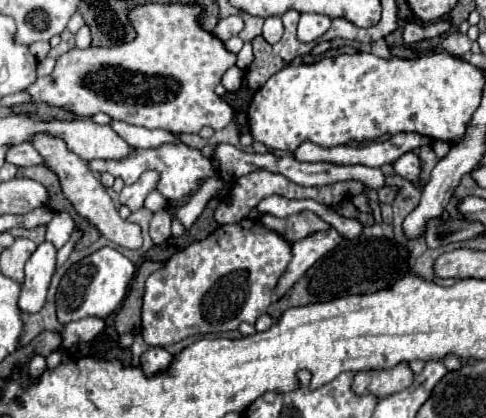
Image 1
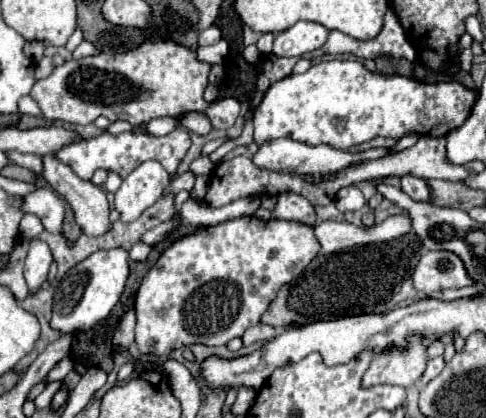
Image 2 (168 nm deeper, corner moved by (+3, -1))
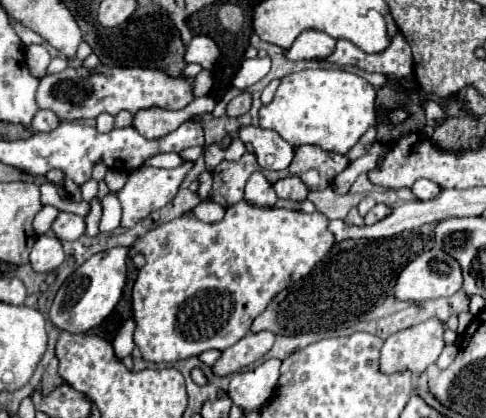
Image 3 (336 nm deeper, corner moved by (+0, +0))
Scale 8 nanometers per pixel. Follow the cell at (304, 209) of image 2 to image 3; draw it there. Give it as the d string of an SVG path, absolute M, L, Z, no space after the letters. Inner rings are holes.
M290 175L286 179L276 181L274 189L276 189L276 193L278 193L280 199L300 201L300 199L306 199L306 195L308 195L308 187L296 175Z

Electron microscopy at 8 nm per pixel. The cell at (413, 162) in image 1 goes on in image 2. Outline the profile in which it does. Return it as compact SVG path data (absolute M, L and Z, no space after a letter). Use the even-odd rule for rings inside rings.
M405 174L405 176L401 176L401 188L413 200L419 200L419 202L427 202L429 200L429 188L427 188L423 178L417 178L413 174Z

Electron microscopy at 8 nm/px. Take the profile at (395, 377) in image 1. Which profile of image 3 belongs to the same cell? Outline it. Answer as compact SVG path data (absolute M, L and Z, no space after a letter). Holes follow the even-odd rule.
M428 319L386 339L380 357L380 371L396 373L410 369L414 375L420 375L428 365L436 363L442 349L444 323L440 319Z

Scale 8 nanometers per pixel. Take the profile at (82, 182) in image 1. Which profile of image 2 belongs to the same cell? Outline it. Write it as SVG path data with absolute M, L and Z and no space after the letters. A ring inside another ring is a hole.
M47 154L43 156L43 172L41 176L51 184L51 188L63 196L71 208L73 208L73 214L75 214L75 222L81 226L81 230L87 234L87 236L103 236L105 232L111 230L111 220L109 220L109 202L107 202L107 196L105 196L105 190L95 186L93 182L89 180L83 180L79 178L67 164L63 164L61 160L57 160L53 154Z

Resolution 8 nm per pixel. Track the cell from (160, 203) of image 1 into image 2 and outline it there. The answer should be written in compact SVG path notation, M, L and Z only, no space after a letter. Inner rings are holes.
M187 170L185 174L181 174L181 176L177 176L167 188L165 188L165 192L163 192L163 196L171 196L171 194L177 194L177 192L181 192L183 188L185 190L189 190L191 192L191 188L193 188L193 184L195 184L195 174L191 172L191 170Z

